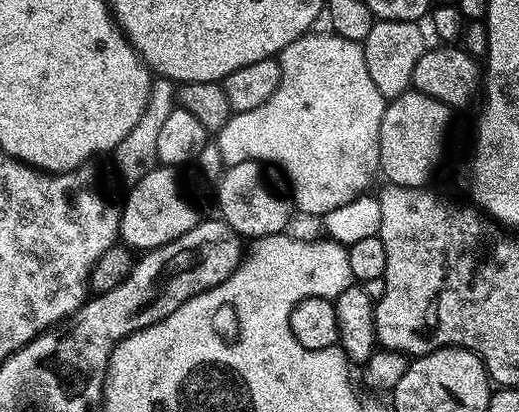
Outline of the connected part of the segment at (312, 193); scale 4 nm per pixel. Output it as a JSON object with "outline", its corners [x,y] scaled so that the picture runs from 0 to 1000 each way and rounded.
{"outline":[[[642,78],[584,83],[534,133],[539,155],[539,204],[501,262],[486,272],[445,274],[432,311],[416,318],[420,374],[430,405],[495,393],[522,393],[551,420],[559,439],[565,498],[590,519],[626,524],[678,485],[699,478],[730,430],[732,291],[740,291],[746,238],[724,214],[701,155],[697,104],[663,97]]]}

